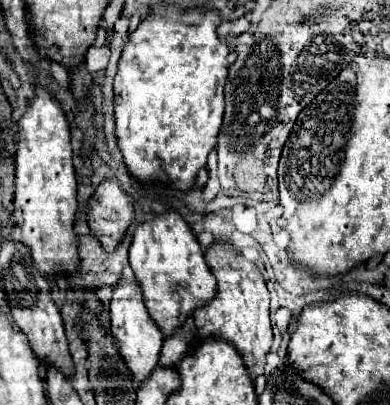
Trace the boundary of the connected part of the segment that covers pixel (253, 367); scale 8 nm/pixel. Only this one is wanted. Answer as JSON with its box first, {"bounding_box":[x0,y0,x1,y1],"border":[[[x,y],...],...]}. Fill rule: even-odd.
{"bounding_box":[195,243,273,381],"border":[[[215,243],[209,251],[205,251],[205,261],[217,279],[217,297],[195,311],[197,331],[203,339],[215,337],[229,341],[243,357],[245,367],[255,381],[255,377],[263,375],[265,355],[273,345],[273,333],[269,323],[269,291],[265,287],[263,275],[229,243]]]}

